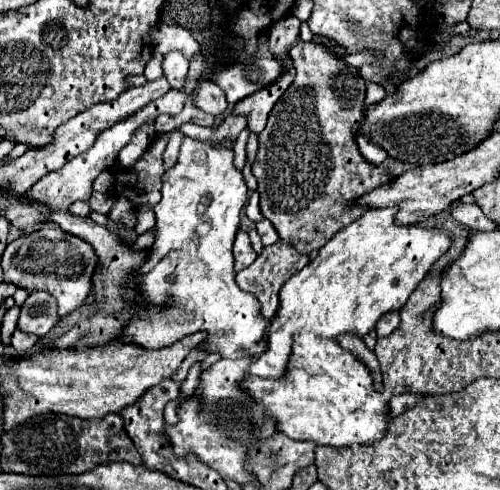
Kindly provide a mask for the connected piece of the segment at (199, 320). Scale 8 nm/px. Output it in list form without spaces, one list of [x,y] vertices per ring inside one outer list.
[[[184,138],[182,142],[182,148],[180,148],[180,156],[178,156],[178,162],[166,170],[164,174],[164,186],[162,186],[162,200],[154,206],[156,210],[156,240],[154,244],[150,246],[150,258],[144,262],[144,266],[140,266],[140,272],[138,278],[134,280],[136,286],[138,286],[138,294],[140,294],[140,300],[142,304],[146,304],[146,310],[140,310],[136,316],[134,316],[134,322],[130,326],[124,328],[124,334],[122,338],[124,340],[130,340],[130,342],[136,342],[144,348],[164,348],[164,346],[170,346],[174,340],[182,338],[182,336],[188,336],[192,332],[198,332],[198,330],[206,330],[208,332],[208,340],[206,340],[206,350],[210,352],[218,352],[222,354],[224,358],[240,358],[240,356],[260,356],[264,352],[264,346],[268,346],[268,322],[260,316],[260,302],[256,302],[256,298],[248,292],[242,292],[234,280],[236,272],[234,272],[234,256],[232,256],[232,244],[234,244],[234,238],[236,238],[236,232],[238,232],[238,226],[240,226],[240,210],[242,206],[246,204],[246,198],[248,198],[248,188],[246,188],[246,182],[244,182],[244,176],[242,176],[242,170],[238,170],[234,166],[234,150],[232,150],[232,142],[226,140],[224,144],[212,144],[212,142],[202,142],[202,140],[194,140],[194,138]]]

